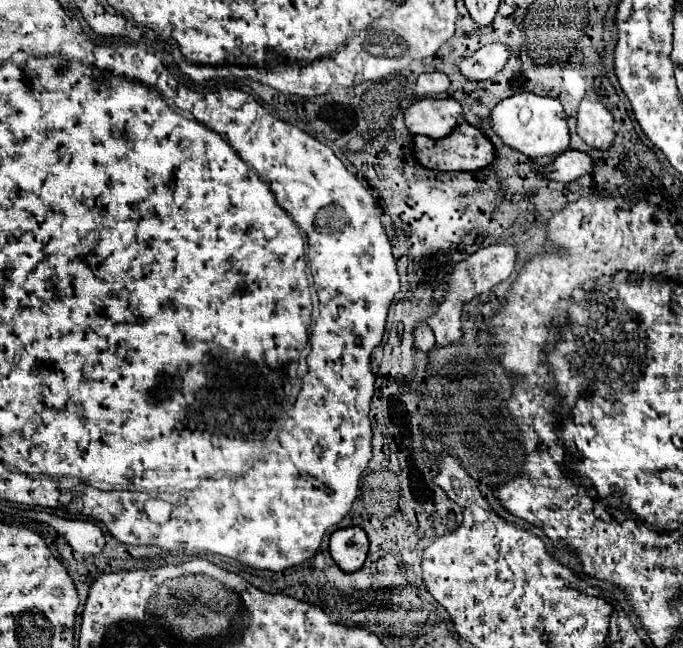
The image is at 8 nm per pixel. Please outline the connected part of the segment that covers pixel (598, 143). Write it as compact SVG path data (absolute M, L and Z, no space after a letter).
M583 98L577 110L577 134L589 146L607 150L615 138L611 112L601 102Z

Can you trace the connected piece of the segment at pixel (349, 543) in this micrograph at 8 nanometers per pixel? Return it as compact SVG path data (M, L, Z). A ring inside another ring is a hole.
M341 528L331 534L331 556L343 572L355 572L363 566L369 550L367 534L357 528Z

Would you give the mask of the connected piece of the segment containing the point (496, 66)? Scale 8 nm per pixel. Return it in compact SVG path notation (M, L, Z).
M489 44L479 48L473 56L459 62L459 72L469 80L489 80L507 62L509 48L503 44Z

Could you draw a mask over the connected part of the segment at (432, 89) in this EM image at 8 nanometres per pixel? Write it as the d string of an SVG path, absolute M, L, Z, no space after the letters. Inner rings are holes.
M441 72L421 74L415 82L415 94L417 96L439 96L447 88L449 88L449 78Z

